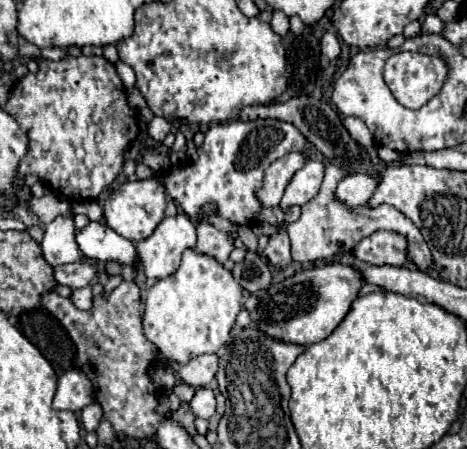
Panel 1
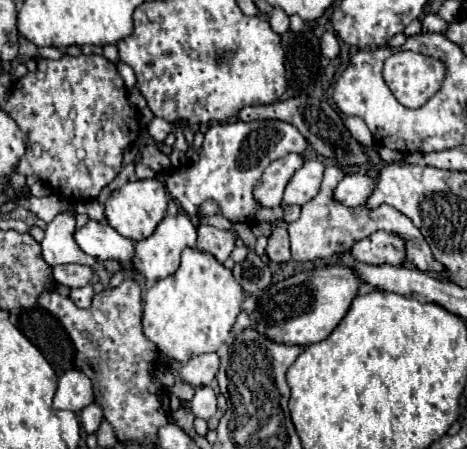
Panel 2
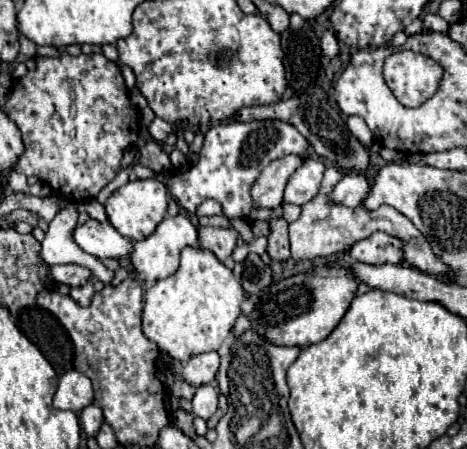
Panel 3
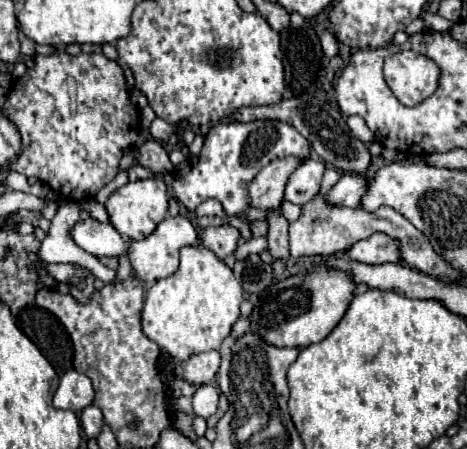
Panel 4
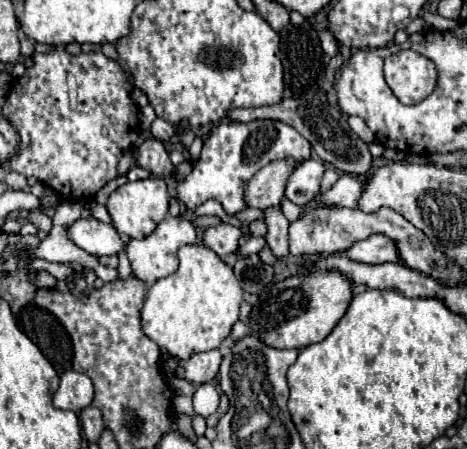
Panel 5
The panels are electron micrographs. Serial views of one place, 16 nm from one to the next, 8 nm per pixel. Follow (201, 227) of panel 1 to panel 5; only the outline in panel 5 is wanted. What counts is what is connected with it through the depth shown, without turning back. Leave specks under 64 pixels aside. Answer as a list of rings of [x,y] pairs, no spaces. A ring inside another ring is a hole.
[[[222,222],[222,224],[212,226],[204,232],[204,244],[210,250],[214,250],[220,258],[224,258],[238,248],[240,236],[242,236],[242,228],[232,226],[228,222]]]

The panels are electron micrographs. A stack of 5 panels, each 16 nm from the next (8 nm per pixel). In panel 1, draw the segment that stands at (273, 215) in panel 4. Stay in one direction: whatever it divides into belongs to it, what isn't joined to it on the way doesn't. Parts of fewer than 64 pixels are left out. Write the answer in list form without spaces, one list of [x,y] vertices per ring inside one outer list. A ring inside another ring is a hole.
[[[286,224],[276,228],[276,232],[270,236],[268,246],[264,248],[264,252],[260,256],[266,256],[270,260],[270,264],[274,264],[278,268],[284,268],[286,264],[292,262],[290,240],[288,240],[288,234],[286,234]]]

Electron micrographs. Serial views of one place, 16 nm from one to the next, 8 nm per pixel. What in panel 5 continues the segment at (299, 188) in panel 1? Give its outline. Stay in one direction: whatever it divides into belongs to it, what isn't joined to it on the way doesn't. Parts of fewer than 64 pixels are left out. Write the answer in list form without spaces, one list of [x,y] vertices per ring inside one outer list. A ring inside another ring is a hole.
[[[306,160],[300,164],[286,184],[286,198],[292,200],[298,206],[306,206],[310,200],[314,200],[320,192],[320,180],[326,166],[322,160]]]

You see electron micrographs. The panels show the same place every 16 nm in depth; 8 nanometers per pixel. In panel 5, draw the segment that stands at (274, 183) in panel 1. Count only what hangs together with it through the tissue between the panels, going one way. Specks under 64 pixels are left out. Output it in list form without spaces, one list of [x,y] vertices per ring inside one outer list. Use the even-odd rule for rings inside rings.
[[[280,160],[258,170],[244,188],[244,200],[250,208],[264,210],[268,204],[280,204],[284,198],[284,186],[296,164],[292,160]]]

